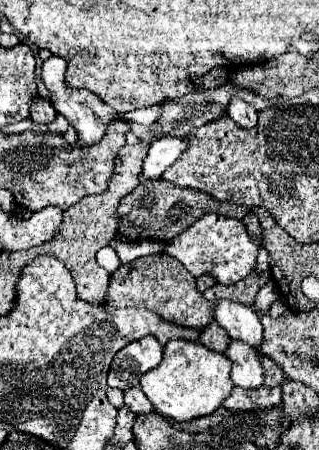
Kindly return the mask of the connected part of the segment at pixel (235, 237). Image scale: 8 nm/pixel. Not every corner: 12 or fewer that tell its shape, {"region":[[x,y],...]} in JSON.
{"region":[[206,213],[164,249],[194,277],[250,275],[260,243],[246,225]]}

